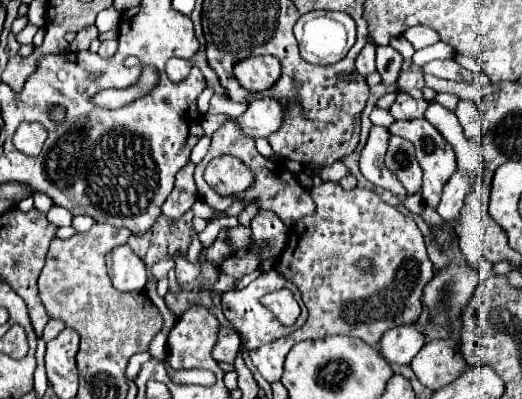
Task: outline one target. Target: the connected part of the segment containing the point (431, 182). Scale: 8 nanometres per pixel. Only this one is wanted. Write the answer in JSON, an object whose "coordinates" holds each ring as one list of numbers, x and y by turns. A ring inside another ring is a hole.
{"coordinates":[[412,119,412,121,394,121,390,125,390,133,408,139,414,147,416,147,416,159,424,171,424,183,422,183,422,199,426,201,426,205,430,205,432,209,438,207,440,203,440,195,442,195,442,187,444,183,450,179,450,175,456,169,456,157,454,157,454,149,450,147,450,143,446,143,446,139,438,133,438,129,426,121,426,119]]}

